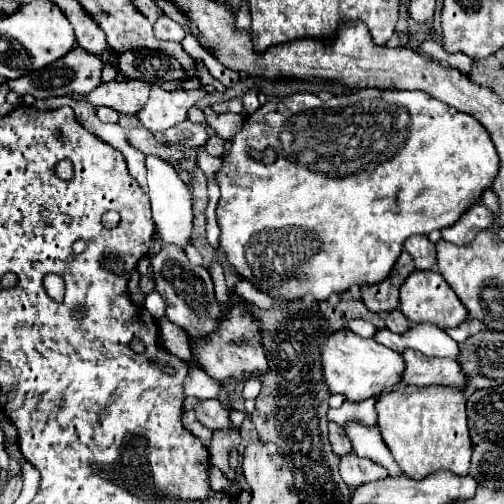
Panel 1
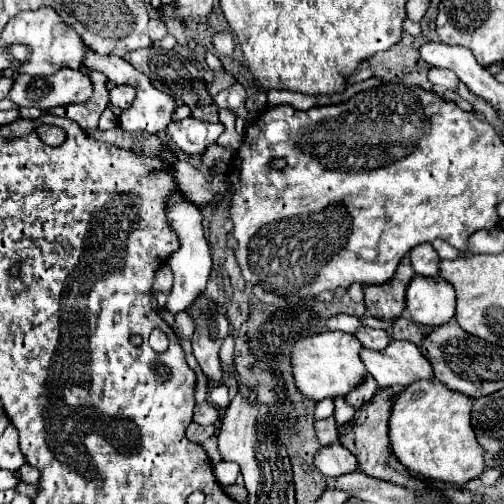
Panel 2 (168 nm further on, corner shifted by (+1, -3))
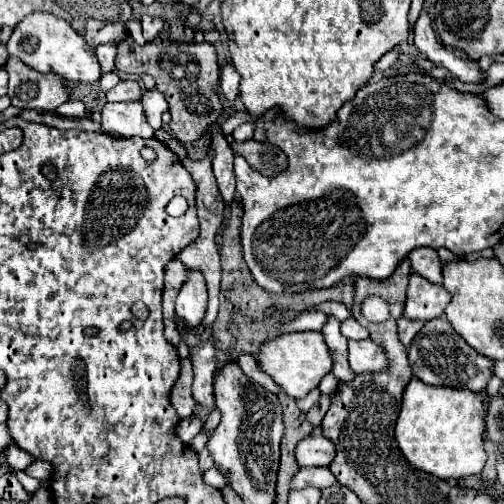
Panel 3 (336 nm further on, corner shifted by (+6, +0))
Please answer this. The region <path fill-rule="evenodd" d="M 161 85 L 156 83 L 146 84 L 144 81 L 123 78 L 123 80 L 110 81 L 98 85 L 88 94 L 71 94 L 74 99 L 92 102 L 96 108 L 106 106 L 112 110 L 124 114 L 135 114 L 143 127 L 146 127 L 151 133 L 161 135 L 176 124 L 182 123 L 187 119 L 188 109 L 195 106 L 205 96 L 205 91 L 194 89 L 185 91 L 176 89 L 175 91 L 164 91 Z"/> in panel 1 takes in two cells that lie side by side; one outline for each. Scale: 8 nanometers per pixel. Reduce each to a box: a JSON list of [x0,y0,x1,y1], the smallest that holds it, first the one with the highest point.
[[71,78,150,114],[135,83,206,135]]

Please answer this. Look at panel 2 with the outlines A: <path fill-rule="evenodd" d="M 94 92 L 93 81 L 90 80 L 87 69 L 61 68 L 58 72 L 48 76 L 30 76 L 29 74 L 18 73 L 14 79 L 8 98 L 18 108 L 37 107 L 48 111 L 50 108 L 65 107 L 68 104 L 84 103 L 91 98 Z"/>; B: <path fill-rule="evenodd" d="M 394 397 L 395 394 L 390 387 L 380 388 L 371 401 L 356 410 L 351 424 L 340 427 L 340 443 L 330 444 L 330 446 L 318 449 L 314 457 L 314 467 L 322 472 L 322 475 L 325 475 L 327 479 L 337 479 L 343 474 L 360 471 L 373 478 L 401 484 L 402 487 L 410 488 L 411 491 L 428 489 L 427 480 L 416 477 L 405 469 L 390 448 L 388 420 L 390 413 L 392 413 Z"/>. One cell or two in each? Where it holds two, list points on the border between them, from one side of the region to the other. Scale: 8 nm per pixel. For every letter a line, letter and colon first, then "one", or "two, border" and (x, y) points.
A: one
B: two, border (339, 443), (346, 447), (357, 460), (358, 470)

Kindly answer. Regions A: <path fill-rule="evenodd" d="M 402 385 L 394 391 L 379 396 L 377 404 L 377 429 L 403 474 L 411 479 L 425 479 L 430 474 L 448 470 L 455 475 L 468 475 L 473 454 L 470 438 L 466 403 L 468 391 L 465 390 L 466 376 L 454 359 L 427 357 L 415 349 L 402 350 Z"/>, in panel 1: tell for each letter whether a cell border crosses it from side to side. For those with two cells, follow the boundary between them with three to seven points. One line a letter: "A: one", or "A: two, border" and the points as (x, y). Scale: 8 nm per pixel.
A: two, border (402, 383), (416, 384), (418, 386), (444, 384), (464, 390)

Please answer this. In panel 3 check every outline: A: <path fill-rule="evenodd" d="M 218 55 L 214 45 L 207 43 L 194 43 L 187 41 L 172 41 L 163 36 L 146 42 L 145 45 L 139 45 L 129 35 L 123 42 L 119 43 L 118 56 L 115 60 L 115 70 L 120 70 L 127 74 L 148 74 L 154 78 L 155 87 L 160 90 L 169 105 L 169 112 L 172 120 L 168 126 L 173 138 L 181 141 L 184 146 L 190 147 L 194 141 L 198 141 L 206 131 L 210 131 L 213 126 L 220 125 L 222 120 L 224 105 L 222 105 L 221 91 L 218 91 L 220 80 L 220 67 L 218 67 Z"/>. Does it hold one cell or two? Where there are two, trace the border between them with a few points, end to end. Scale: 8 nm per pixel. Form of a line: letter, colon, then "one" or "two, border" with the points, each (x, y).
A: one

